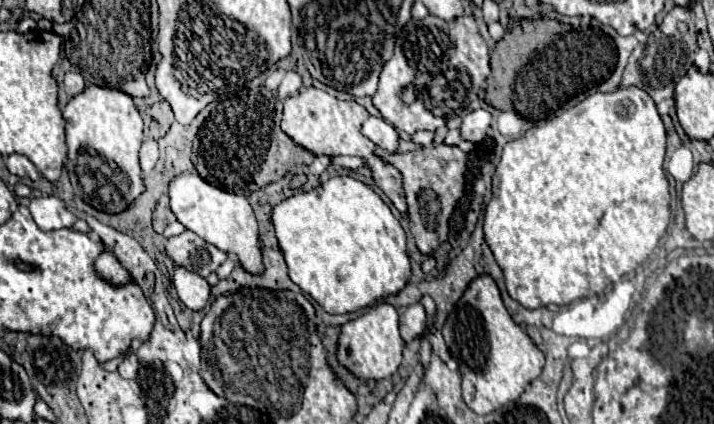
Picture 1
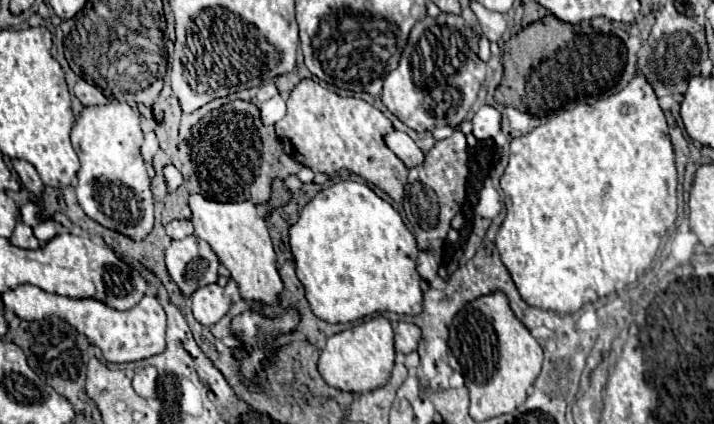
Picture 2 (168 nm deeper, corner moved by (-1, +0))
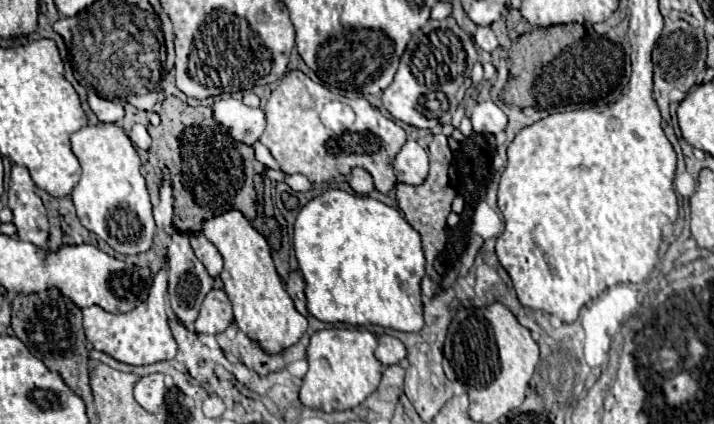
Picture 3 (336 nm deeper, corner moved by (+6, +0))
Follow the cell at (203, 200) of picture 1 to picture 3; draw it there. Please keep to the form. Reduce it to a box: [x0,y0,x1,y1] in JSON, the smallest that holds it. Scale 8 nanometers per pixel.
[202,211,308,355]

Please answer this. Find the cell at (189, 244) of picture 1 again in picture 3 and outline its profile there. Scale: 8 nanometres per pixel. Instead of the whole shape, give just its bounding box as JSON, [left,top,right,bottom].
[168,233,214,327]

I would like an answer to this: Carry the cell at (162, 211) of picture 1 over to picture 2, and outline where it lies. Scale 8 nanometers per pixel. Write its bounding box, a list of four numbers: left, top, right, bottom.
[151,99,303,223]

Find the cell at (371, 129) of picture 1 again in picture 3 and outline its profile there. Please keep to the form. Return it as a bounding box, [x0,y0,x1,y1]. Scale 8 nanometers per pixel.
[394,141,428,185]

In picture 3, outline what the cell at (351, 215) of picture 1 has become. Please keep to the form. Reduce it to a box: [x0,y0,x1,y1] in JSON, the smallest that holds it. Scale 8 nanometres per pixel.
[294,189,424,333]

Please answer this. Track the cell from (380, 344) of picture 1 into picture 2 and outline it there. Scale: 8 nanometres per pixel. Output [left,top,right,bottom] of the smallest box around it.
[319,315,395,393]

